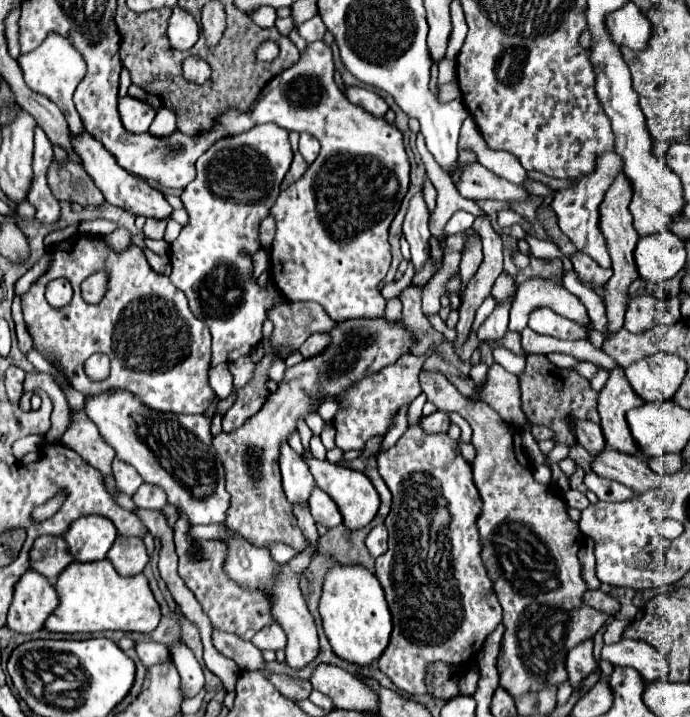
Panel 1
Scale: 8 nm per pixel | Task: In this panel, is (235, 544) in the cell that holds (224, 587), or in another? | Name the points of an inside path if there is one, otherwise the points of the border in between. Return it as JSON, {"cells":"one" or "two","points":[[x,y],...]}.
{"cells":"two","points":[[219,539],[225,546],[223,571],[241,589],[265,594],[270,603],[269,613],[271,613],[274,622]]}

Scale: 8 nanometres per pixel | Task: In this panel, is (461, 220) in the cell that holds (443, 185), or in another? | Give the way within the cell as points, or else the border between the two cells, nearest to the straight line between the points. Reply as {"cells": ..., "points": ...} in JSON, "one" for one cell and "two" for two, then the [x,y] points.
{"cells":"two","points":[[445,237],[444,230],[446,224],[454,215],[454,212],[463,210],[475,215]]}

